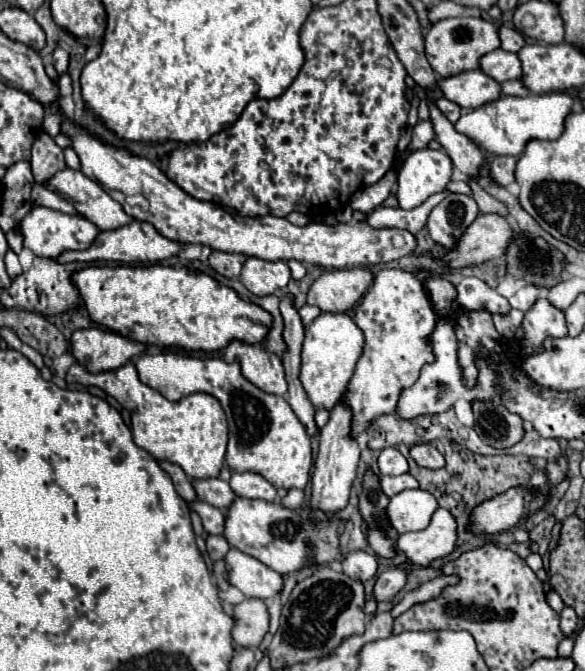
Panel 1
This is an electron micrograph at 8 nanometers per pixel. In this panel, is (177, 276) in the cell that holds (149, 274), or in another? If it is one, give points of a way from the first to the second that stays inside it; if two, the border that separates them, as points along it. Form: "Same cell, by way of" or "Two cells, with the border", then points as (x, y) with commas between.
Same cell, by way of (163, 274)

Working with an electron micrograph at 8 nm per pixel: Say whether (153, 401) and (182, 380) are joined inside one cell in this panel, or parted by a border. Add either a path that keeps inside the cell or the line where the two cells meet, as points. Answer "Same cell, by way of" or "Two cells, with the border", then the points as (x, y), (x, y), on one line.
Two cells, with the border (139, 378), (142, 383), (159, 391), (170, 401), (180, 401), (180, 399), (192, 395), (192, 393), (200, 392), (207, 394)

